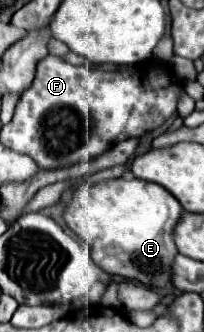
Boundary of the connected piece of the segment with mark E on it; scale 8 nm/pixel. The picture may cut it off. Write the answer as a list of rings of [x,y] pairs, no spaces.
[[[115,178],[99,184],[85,182],[73,194],[63,214],[67,226],[91,246],[91,256],[101,270],[163,292],[173,290],[173,260],[177,256],[173,232],[181,216],[183,206],[171,192],[137,178]]]

